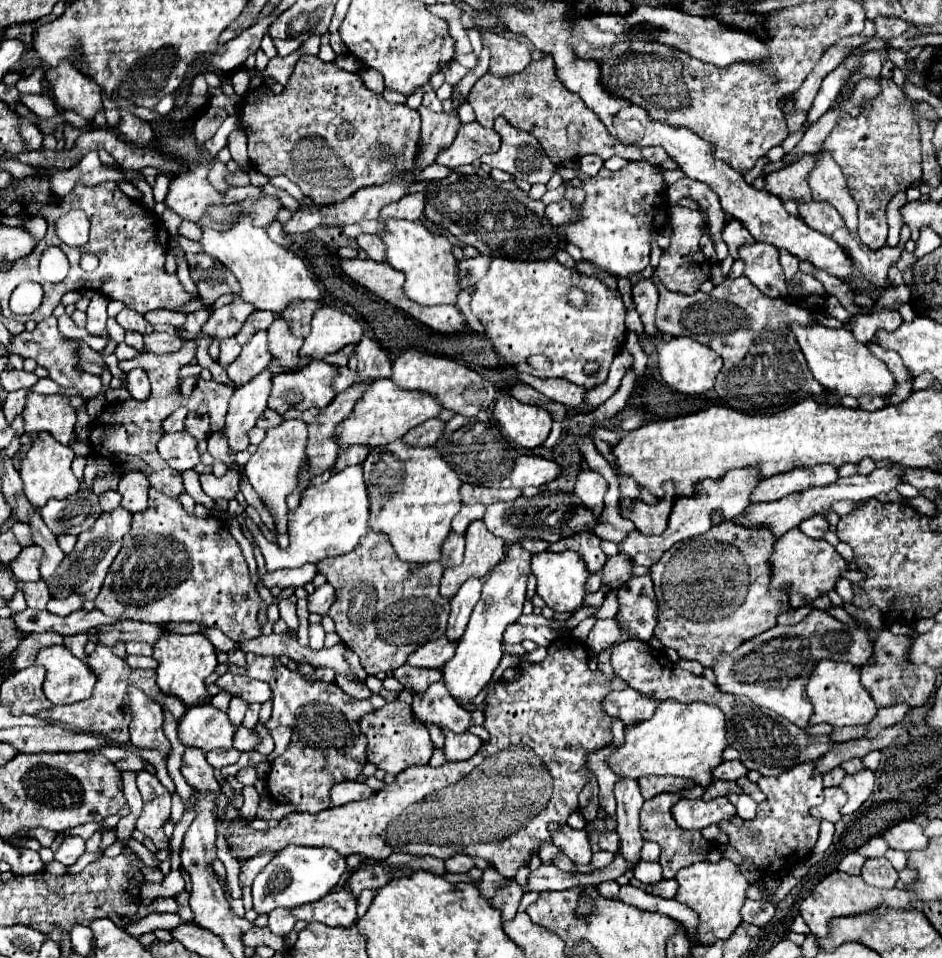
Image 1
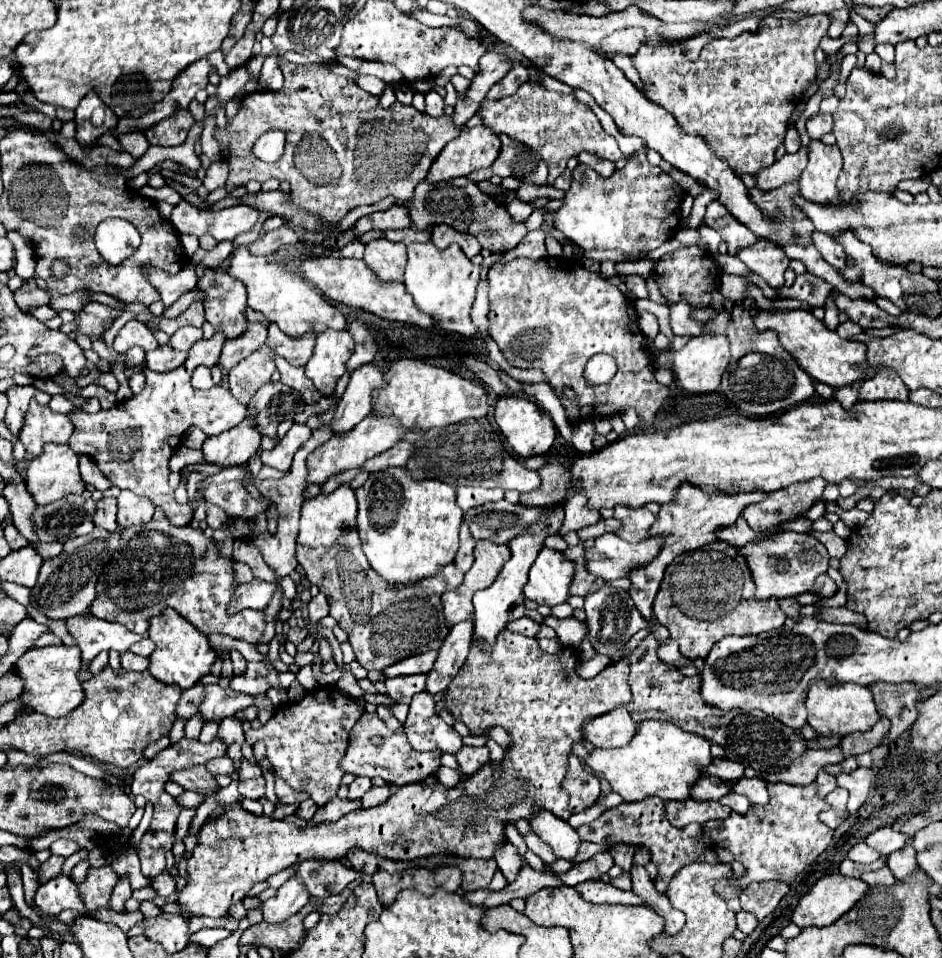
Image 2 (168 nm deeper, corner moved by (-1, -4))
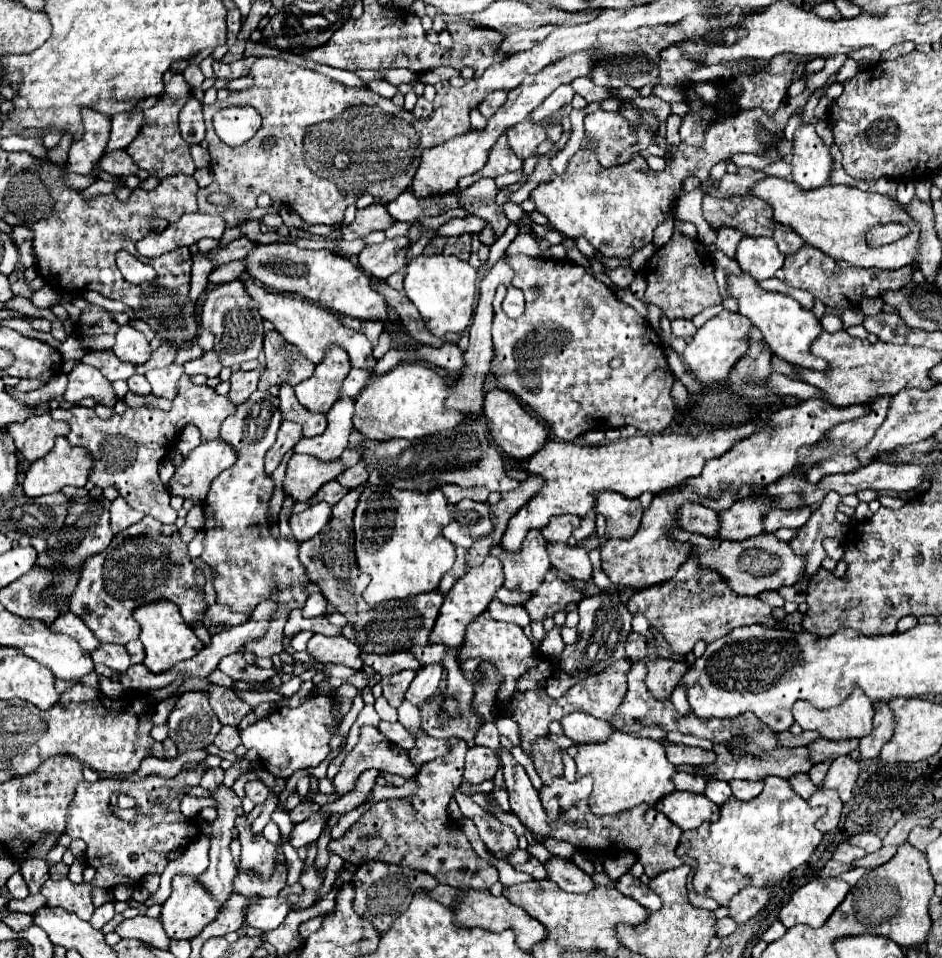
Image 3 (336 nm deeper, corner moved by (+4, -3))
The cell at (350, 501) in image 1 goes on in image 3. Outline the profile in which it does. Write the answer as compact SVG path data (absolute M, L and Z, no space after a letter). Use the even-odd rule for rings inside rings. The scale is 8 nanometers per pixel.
M317 503L309 509L305 509L303 513L291 517L289 527L293 531L293 537L303 543L311 537L315 537L331 519L331 505L329 503Z

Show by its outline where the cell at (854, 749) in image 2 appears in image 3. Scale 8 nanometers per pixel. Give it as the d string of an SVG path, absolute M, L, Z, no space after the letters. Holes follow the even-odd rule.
M815 739L807 745L809 749L809 761L821 763L821 761L833 761L841 755L849 755L849 751L857 749L859 739L845 739L845 741L829 741L829 739Z

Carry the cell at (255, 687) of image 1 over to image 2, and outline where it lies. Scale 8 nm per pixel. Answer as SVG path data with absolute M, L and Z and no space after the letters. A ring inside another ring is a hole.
M208 684L206 688L206 696L202 706L198 708L204 716L204 722L214 720L214 722L222 722L222 718L234 716L236 712L254 706L256 696L252 694L240 694L232 688L222 688L220 684Z

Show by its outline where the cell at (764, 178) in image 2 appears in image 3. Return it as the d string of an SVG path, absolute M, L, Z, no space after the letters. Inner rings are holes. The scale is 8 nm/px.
M739 167L739 171L735 175L731 173L725 173L723 179L719 181L719 185L711 185L709 189L705 189L707 195L711 197L731 197L731 195L747 195L749 189L765 179L767 175L761 173L761 171L755 171L755 169L749 169L749 167Z

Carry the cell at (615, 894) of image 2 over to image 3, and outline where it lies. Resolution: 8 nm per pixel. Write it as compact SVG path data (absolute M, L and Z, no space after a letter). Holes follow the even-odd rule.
M551 857L545 861L547 865L547 879L557 883L567 893L589 893L595 885L587 873L583 873L573 861Z

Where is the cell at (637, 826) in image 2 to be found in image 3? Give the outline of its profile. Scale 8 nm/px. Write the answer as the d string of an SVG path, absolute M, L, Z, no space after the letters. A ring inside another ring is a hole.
M591 776L582 777L574 783L569 783L565 777L559 777L551 785L543 785L543 789L539 791L539 799L549 817L547 825L551 825L553 839L567 841L575 849L581 849L581 851L603 851L609 845L613 845L619 851L635 853L637 861L645 867L645 873L649 877L655 877L663 871L681 867L683 863L695 871L695 861L681 859L675 855L675 849L679 845L683 831L673 821L669 821L663 813L659 813L651 805L637 805L625 813L597 817L591 813L587 799L584 799L584 795L587 795L585 792L590 792L592 789Z

